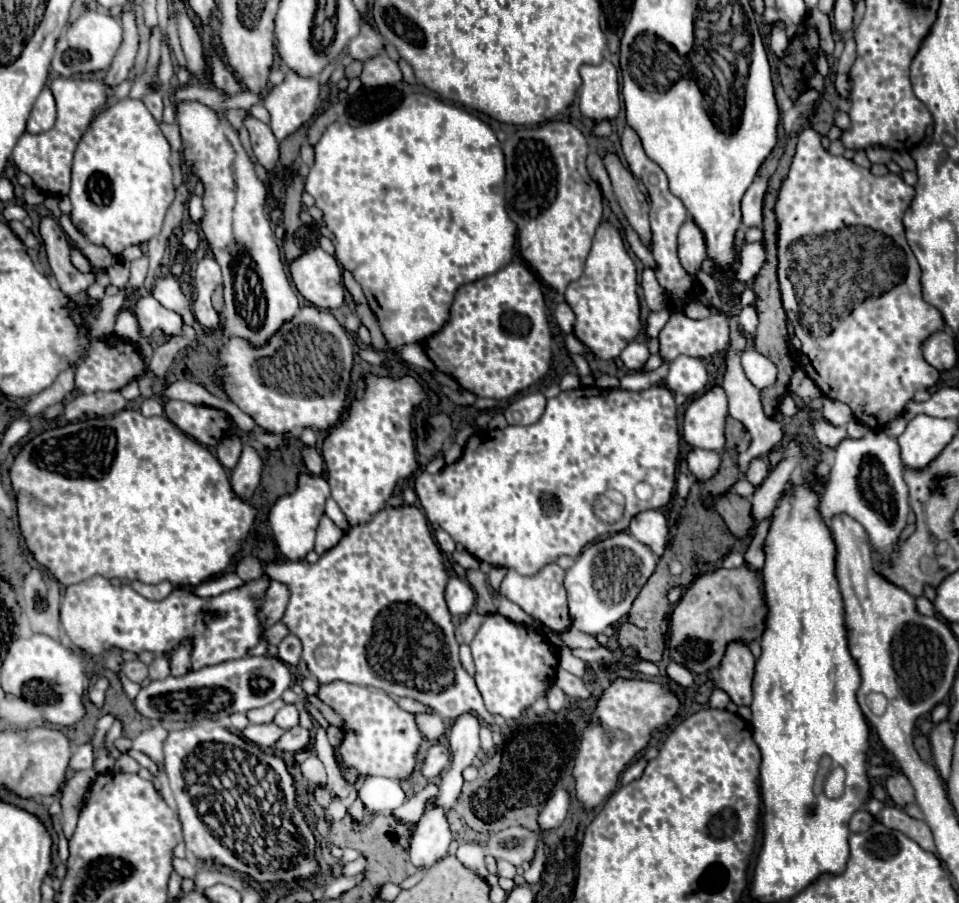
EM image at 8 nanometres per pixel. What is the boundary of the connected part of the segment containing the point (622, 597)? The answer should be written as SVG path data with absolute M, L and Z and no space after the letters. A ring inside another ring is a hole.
M618 532L584 548L564 576L572 626L588 634L600 634L608 626L622 620L630 612L640 588L654 572L656 562L658 558L650 552L650 548L640 544L628 532Z

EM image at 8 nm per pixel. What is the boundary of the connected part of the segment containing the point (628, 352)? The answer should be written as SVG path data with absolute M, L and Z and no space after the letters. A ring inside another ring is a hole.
M632 342L632 344L628 344L628 348L624 348L620 358L630 372L640 372L640 370L644 370L644 366L650 358L650 350L642 342Z

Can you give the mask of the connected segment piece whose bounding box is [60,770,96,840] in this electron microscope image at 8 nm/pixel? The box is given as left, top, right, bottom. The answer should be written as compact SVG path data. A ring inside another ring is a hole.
M82 770L82 772L76 772L74 776L70 776L62 788L62 810L64 810L64 826L62 826L62 832L66 836L66 840L72 838L74 830L76 830L76 820L78 820L78 802L80 798L88 792L90 788L90 782L96 778L96 772L94 770Z

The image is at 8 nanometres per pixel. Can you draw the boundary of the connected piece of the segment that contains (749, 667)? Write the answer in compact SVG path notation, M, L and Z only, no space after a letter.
M732 644L724 664L720 664L718 688L724 690L736 706L752 704L752 678L754 678L754 656L744 644Z

